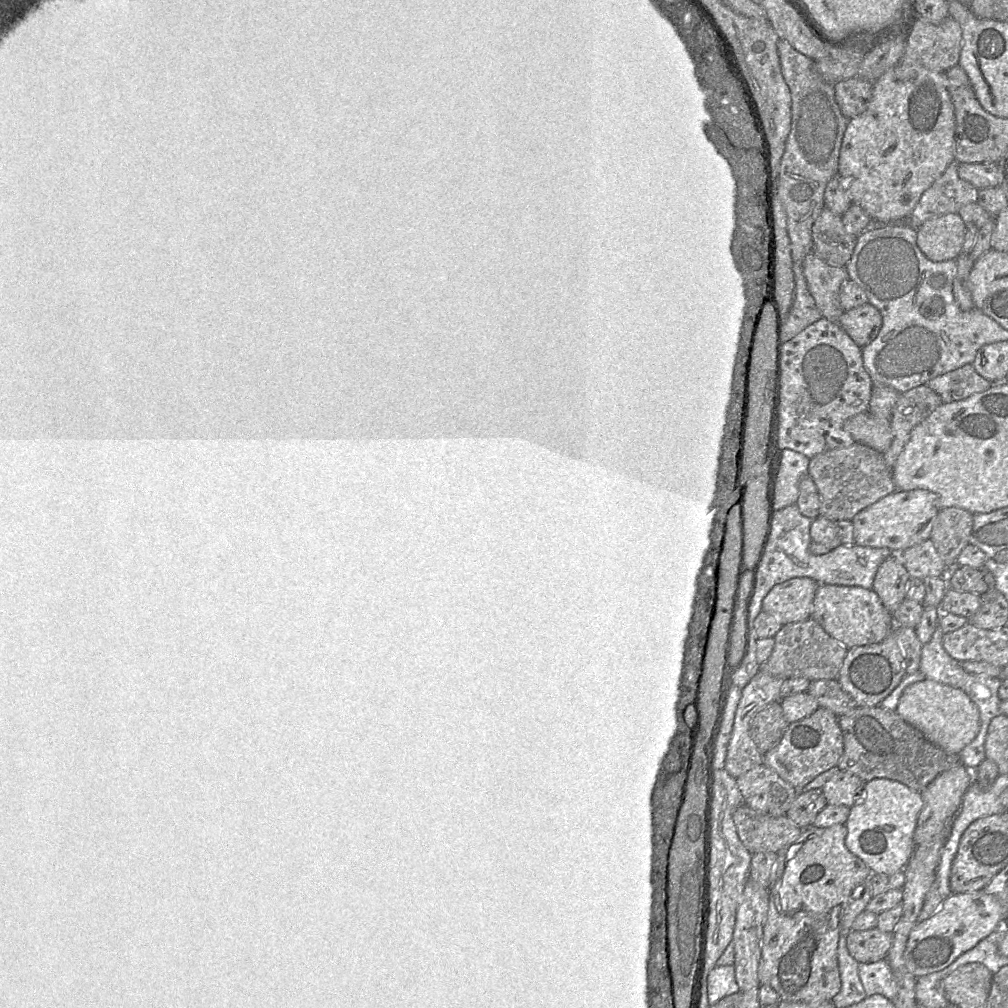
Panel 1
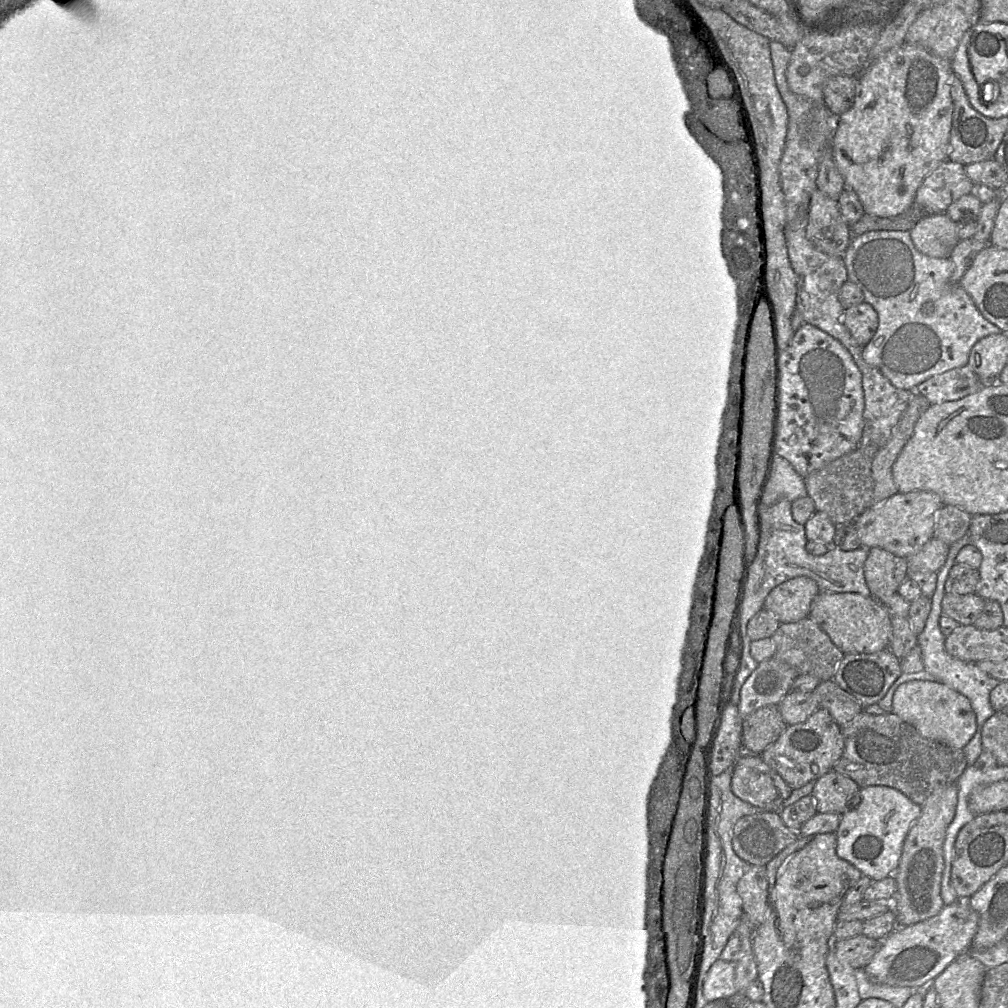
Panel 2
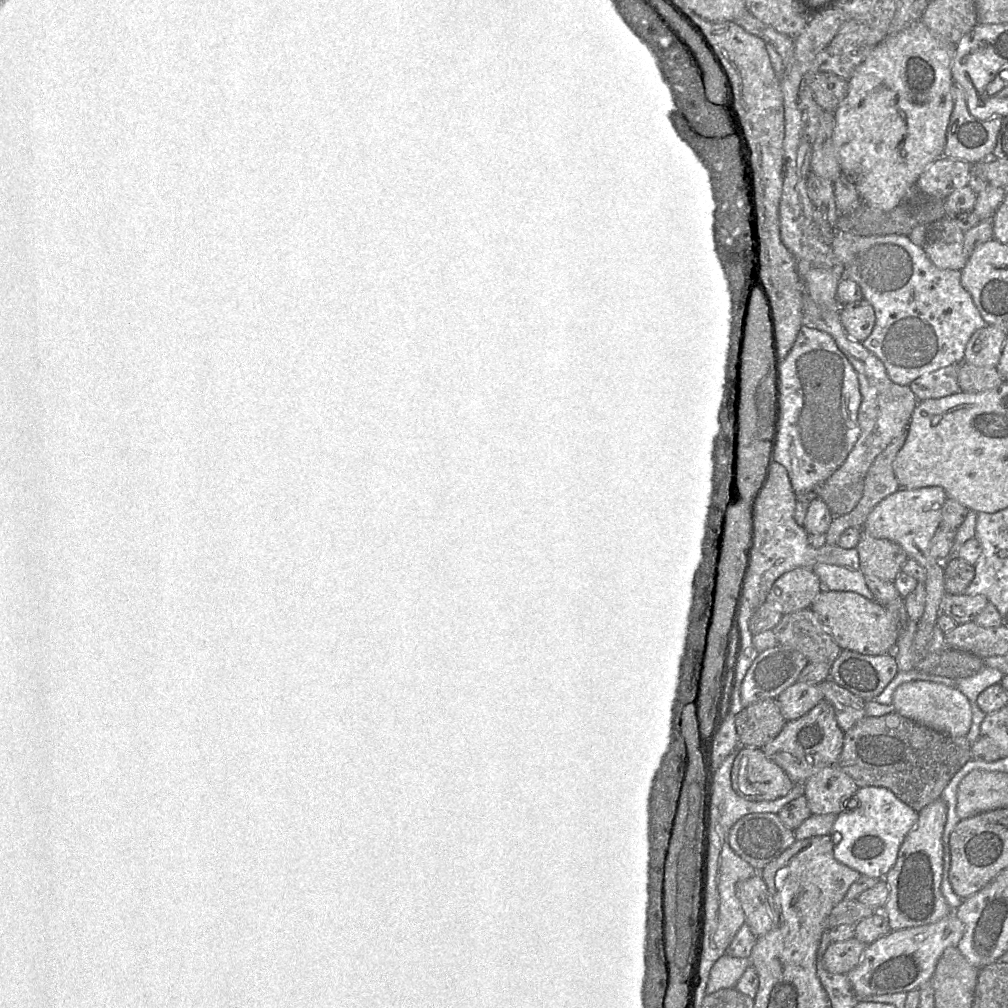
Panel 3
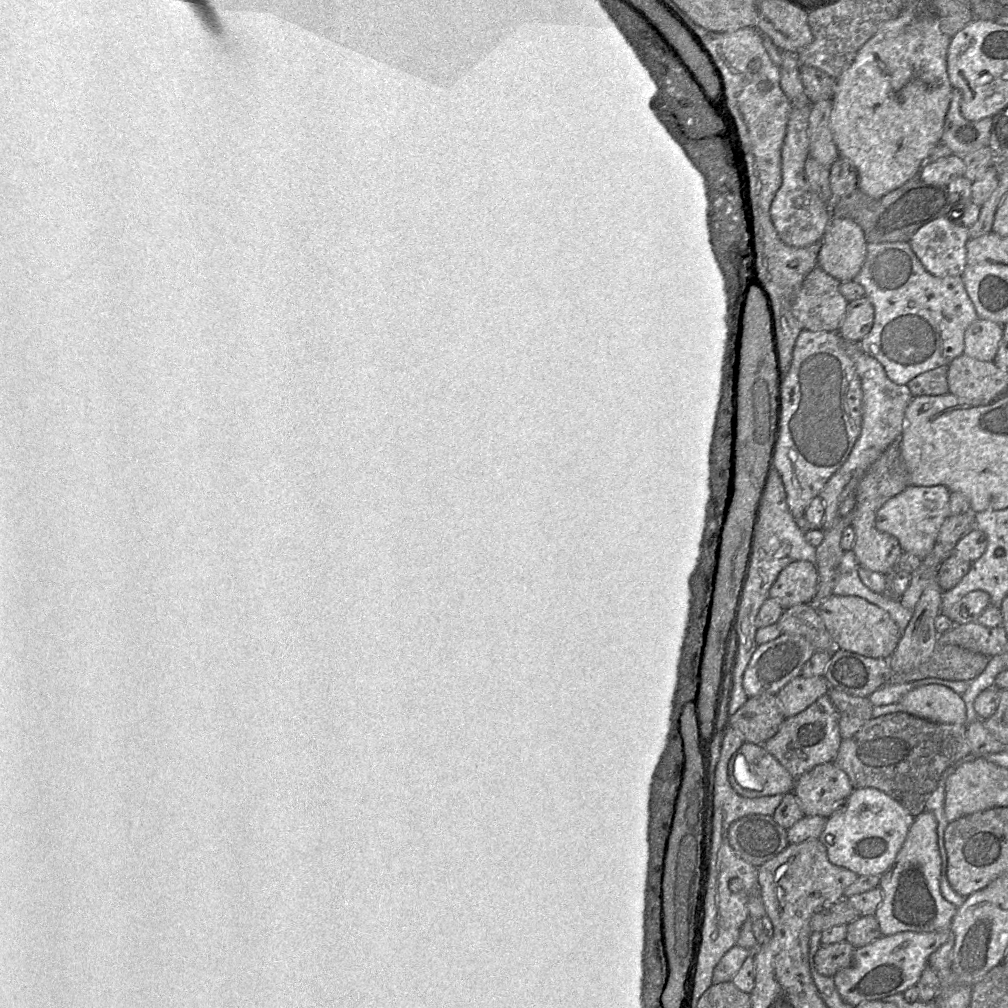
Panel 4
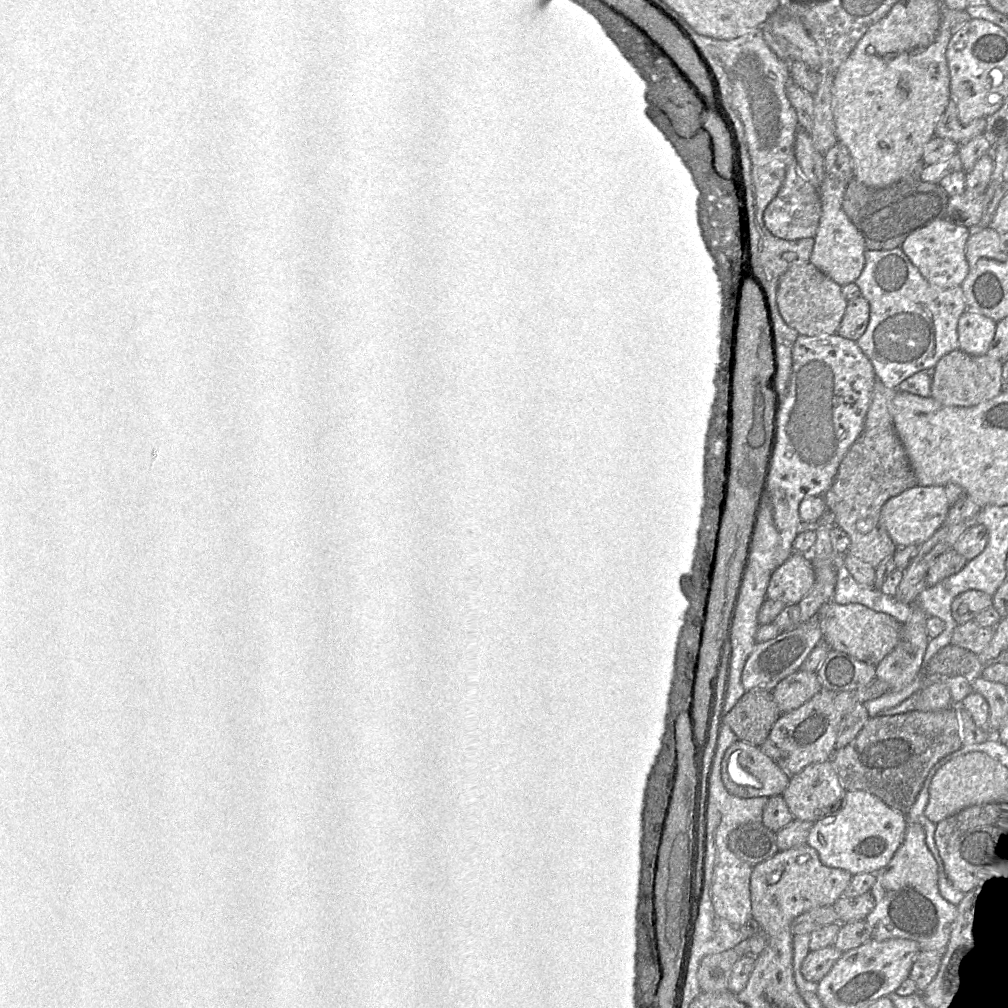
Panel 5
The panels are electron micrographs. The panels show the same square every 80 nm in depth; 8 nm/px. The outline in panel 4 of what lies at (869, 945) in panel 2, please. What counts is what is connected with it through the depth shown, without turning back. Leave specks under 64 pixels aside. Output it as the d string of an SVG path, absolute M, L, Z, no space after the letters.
M845 939L822 945L814 956L816 970L825 976L834 976L839 970L848 967L855 952L855 947Z

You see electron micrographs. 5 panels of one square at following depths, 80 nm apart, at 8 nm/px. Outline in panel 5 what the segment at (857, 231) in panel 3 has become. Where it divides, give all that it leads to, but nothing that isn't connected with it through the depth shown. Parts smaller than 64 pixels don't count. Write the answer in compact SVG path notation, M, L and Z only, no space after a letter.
M922 160L915 162L901 179L883 188L866 186L856 178L847 183L842 208L863 237L866 250L901 247L915 230L947 219L949 195L937 182L921 179L924 166Z

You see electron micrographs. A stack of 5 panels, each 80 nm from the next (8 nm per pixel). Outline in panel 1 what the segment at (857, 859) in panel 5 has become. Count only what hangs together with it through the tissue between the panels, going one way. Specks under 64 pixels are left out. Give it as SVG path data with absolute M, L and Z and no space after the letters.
M879 778L865 783L861 798L851 807L845 822L847 849L860 858L872 874L892 875L904 870L915 849L913 835L922 808L920 792L900 782Z

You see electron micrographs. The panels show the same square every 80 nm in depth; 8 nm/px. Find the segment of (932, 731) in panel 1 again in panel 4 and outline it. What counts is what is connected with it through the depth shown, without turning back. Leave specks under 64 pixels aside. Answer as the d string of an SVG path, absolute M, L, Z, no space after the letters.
M940 684L917 687L905 694L898 703L905 713L943 724L967 725L966 704L962 695Z

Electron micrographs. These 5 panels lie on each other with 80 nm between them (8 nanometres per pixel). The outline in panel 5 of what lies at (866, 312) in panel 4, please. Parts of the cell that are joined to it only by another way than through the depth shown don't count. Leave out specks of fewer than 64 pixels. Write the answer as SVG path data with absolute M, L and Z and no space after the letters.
M860 295L859 297L848 301L837 334L846 339L857 341L866 331L869 319L869 303Z

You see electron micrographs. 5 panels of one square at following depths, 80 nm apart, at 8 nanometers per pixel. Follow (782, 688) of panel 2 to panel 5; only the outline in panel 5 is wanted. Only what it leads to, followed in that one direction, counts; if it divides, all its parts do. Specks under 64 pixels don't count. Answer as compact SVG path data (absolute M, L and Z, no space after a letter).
M814 616L793 630L784 631L771 640L757 643L742 672L742 683L745 690L773 690L784 678L801 670L803 662L821 642L823 642L823 632L818 616Z

